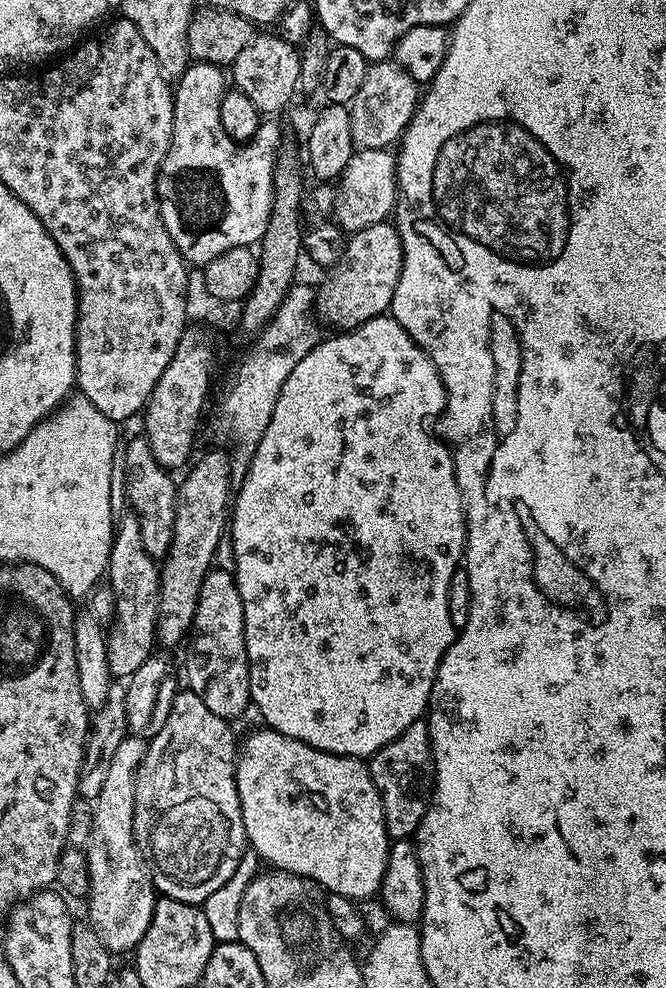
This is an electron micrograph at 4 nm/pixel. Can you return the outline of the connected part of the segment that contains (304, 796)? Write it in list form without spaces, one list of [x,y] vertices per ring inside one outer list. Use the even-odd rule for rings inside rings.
[[[260,726],[257,732],[250,733],[245,740],[243,737],[242,743],[239,745],[236,758],[236,785],[238,786],[240,805],[242,806],[244,839],[247,847],[253,848],[265,865],[272,868],[281,868],[282,871],[290,872],[295,876],[306,876],[313,884],[323,889],[325,893],[342,894],[357,902],[375,897],[379,893],[380,883],[384,877],[386,862],[388,861],[390,841],[386,830],[386,822],[384,821],[382,798],[374,786],[372,775],[368,772],[368,765],[363,759],[354,756],[335,756],[329,752],[318,750],[309,744],[303,744],[300,740],[290,738],[286,734],[275,732],[273,728]]]

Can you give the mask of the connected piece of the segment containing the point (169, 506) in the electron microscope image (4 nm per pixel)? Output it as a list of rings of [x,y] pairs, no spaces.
[[[146,438],[132,440],[123,445],[126,456],[125,494],[127,507],[138,518],[138,527],[142,533],[142,546],[146,546],[146,554],[160,562],[168,555],[170,542],[174,538],[174,518],[176,517],[177,481],[172,481],[173,473],[163,468],[154,458],[150,450],[150,442]]]

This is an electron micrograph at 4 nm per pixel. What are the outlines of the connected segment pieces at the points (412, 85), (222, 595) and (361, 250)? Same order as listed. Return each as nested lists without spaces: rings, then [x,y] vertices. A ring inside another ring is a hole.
[[[391,59],[373,63],[368,69],[365,81],[357,96],[353,98],[348,108],[350,118],[350,130],[354,134],[354,145],[363,148],[385,148],[395,145],[403,137],[404,129],[412,123],[412,116],[416,113],[417,103],[422,95],[421,85],[416,83],[406,70],[402,70],[399,64]]]
[[[213,567],[202,582],[202,590],[198,594],[198,606],[192,619],[191,640],[187,645],[188,661],[184,664],[184,672],[188,675],[187,687],[202,702],[206,702],[209,710],[231,721],[232,716],[240,716],[244,707],[250,704],[250,678],[248,677],[248,659],[246,658],[246,642],[244,641],[244,615],[242,614],[242,594],[238,594],[236,577],[227,567]]]
[[[385,222],[351,233],[344,245],[344,255],[339,264],[335,265],[327,273],[324,285],[316,292],[314,305],[315,315],[321,325],[329,324],[332,330],[347,330],[362,326],[375,316],[383,316],[391,309],[394,290],[398,286],[398,278],[402,274],[402,262],[404,261],[404,243],[398,234],[395,223]]]

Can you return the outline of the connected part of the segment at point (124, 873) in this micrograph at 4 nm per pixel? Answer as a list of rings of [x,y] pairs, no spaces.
[[[130,734],[114,750],[114,758],[110,758],[110,770],[102,790],[98,790],[98,798],[92,804],[92,838],[88,854],[88,915],[86,920],[97,932],[98,938],[112,954],[117,952],[131,953],[142,942],[142,934],[150,927],[150,918],[154,914],[154,906],[158,899],[156,887],[148,877],[148,868],[144,864],[142,854],[136,845],[134,834],[134,790],[136,789],[136,775],[144,755],[148,749],[148,740],[143,735]]]

